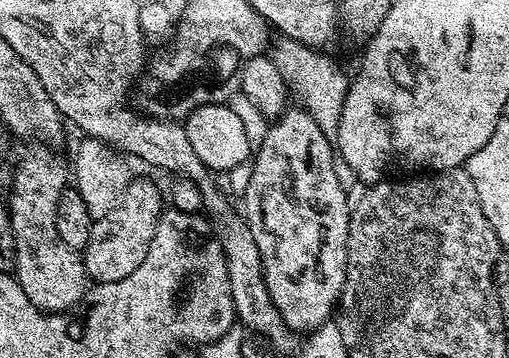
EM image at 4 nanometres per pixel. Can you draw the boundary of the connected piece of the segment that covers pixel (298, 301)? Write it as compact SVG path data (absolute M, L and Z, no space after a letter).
M287 108L287 110L273 119L269 123L263 142L259 144L256 153L252 158L252 178L248 183L248 188L244 195L246 201L246 210L244 209L244 217L248 225L250 225L252 237L256 240L256 247L259 249L260 260L264 268L264 280L268 284L268 296L272 296L272 304L276 304L276 308L280 312L280 316L289 324L290 329L295 332L313 332L325 322L331 321L332 315L335 313L336 307L339 305L342 297L342 289L346 283L346 245L348 244L348 204L346 203L346 191L340 188L340 183L336 180L336 170L333 167L336 157L335 147L332 142L325 138L320 127L309 115L308 111L303 108Z

